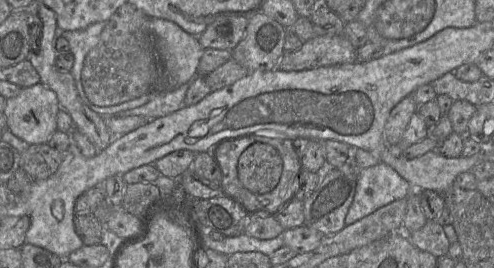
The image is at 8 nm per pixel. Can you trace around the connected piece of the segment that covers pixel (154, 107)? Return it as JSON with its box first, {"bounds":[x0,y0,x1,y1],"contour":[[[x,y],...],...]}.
{"bounds":[115,77,195,119],"contour":[[[195,77],[191,78],[188,82],[171,91],[156,92],[147,104],[123,111],[115,116],[142,116],[146,119],[155,119],[170,114],[185,106],[185,95],[194,79]]]}

